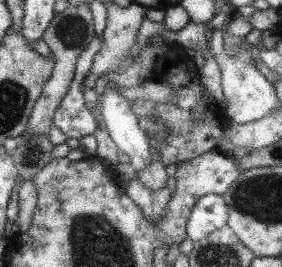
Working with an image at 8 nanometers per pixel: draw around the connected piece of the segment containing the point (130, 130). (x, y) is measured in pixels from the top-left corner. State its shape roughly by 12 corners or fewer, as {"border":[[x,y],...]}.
{"border":[[98,88],[106,131],[139,172],[149,164],[150,138],[132,104]]}

